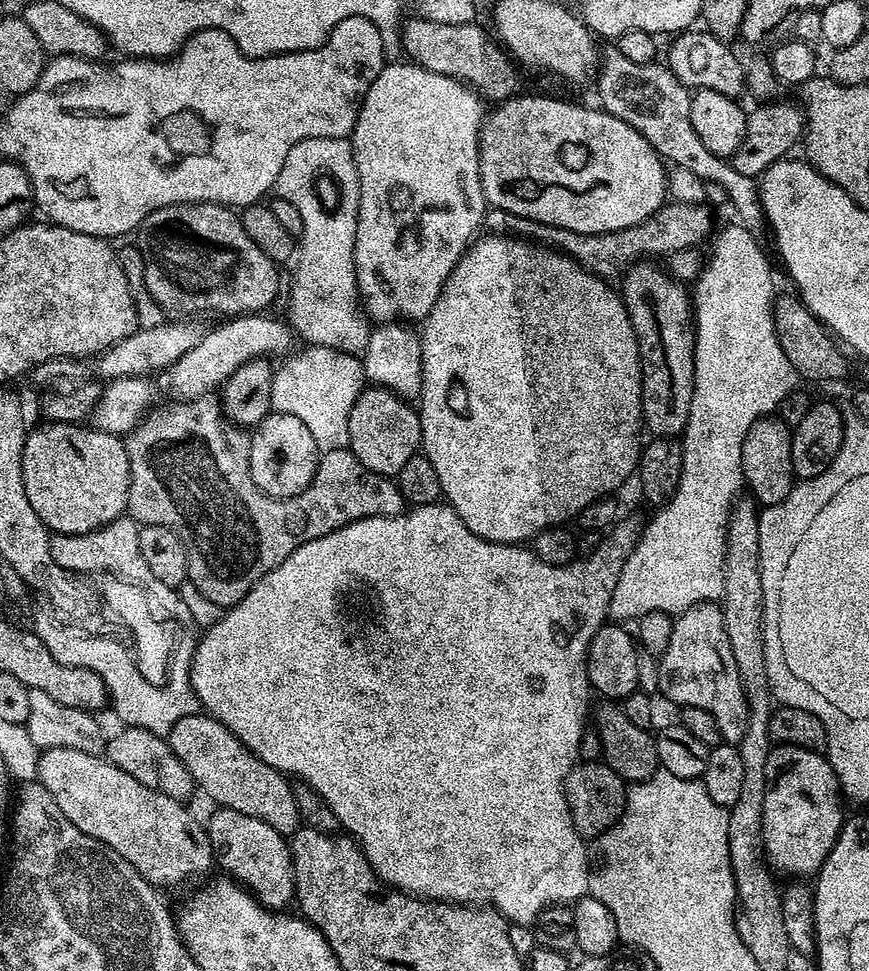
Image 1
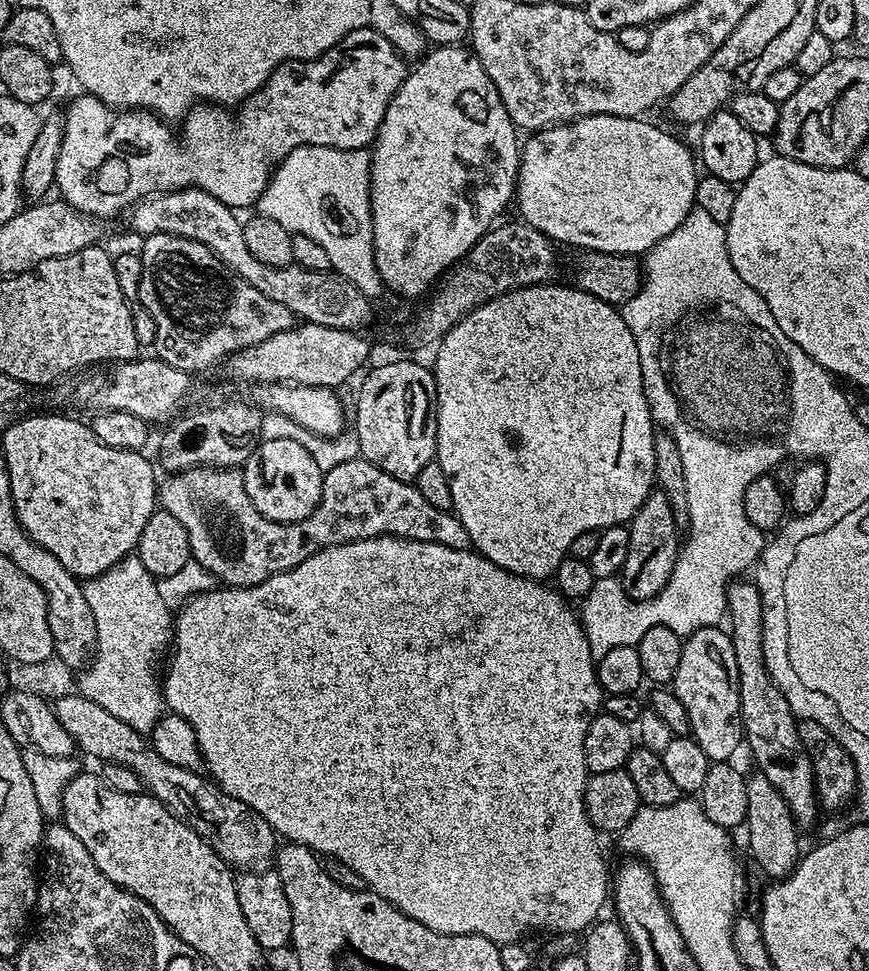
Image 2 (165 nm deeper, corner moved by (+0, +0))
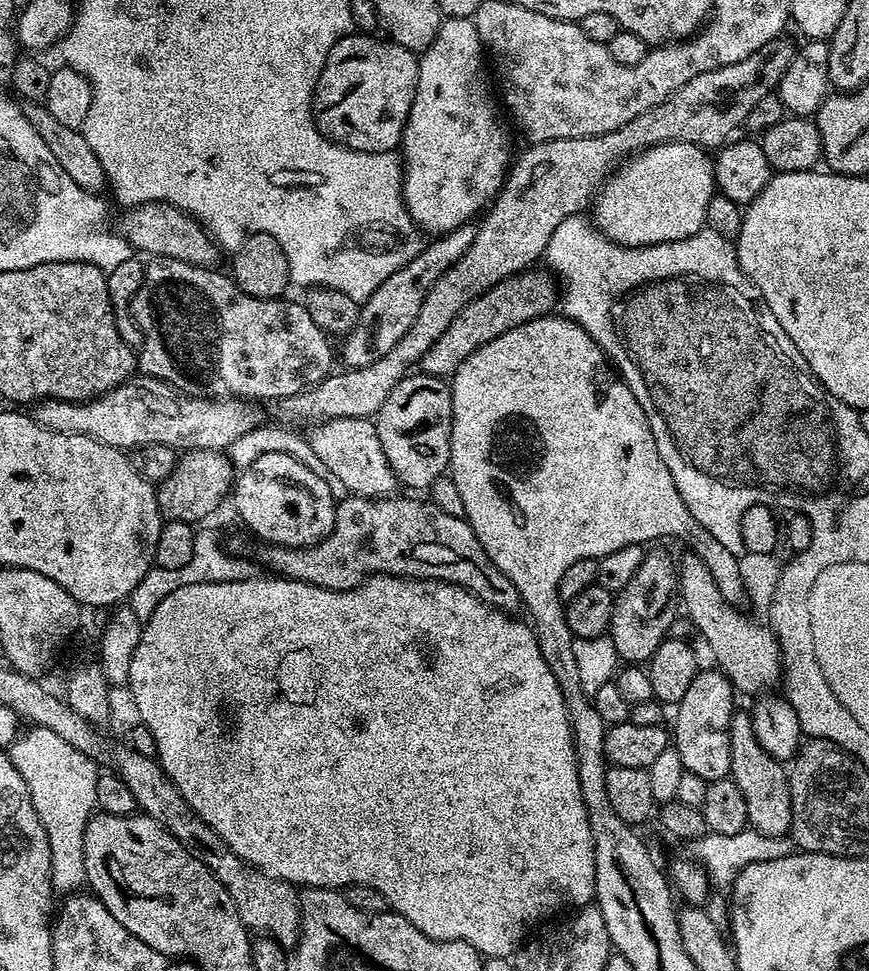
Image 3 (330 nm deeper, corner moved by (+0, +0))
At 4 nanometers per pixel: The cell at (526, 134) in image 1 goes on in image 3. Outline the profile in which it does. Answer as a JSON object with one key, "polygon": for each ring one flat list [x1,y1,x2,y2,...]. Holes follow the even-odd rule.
{"polygon":[[686,142,659,144,653,148,645,148,643,152,626,160,604,182,602,190,596,193,590,212,593,212,591,215,600,232,616,244,624,244,628,248,645,248,648,244,674,242,701,232,705,227,706,208,716,191,714,160,705,149]]}

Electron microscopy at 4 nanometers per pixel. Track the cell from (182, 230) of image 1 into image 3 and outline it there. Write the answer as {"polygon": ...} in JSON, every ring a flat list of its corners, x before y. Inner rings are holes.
{"polygon":[[163,258,153,259,144,269,142,286,138,294,134,294,132,303,132,316,136,320,136,325,142,330,144,341,138,349,138,368,145,376,153,376,162,382,171,384,185,396,202,396,205,398,239,398,261,402,260,400,273,400,279,402,285,396,293,396,299,392,304,392,308,388,320,384,333,371,332,356,334,360,334,348,331,348,329,337,318,326,314,326,314,318,310,318,308,311,304,309,303,303,296,304,289,298,277,298,275,300,263,300,254,298,246,294,236,285,231,275,224,276,212,268,200,268,197,264,187,264,181,260,165,260]]}

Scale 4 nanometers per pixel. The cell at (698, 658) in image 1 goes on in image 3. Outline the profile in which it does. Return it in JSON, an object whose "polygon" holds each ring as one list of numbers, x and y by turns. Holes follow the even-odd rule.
{"polygon":[[719,670,713,672,697,671,694,682,690,682,690,690,675,705,676,712,676,732,674,728,674,746,678,750,678,758,682,758,684,771,690,774,698,774,698,778,706,781,723,780,730,773,730,722,732,713,737,711,737,693,734,687]]}

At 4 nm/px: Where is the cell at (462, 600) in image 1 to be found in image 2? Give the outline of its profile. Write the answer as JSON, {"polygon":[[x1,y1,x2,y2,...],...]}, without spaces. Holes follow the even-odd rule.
{"polygon":[[375,536,323,548,318,550,318,554,310,554,306,562,285,572,268,576,260,584,249,588,220,586,213,591,203,592,184,604,174,620,172,669,162,676,164,702,171,715,181,716,186,718,186,722,190,722,203,757,203,767,208,767,207,775,216,781,216,785,223,792,237,796,238,802,246,802,259,816,266,818,266,822,277,837,306,846,321,857,331,857,338,862,346,862,346,866,354,866,356,873,362,874,365,885,371,891,383,894,387,900,391,900,395,908,402,910,402,914,413,916,414,922,422,922,422,926,435,932,490,938,499,945,508,944,512,940,523,941,527,932,580,934,585,931,586,926,593,923,594,918,601,915,600,907,603,906,604,899,607,901,610,896,610,868,608,872,607,866,600,861,601,837,594,834,590,818,584,814,584,730,592,721,594,710,601,707,602,689,594,674,594,657,577,609,572,609,573,605,555,587,547,588,548,586,539,580,515,576,510,570,502,570,502,566,494,566,494,562,490,562,471,547,451,548,438,542,403,540,397,536]]}

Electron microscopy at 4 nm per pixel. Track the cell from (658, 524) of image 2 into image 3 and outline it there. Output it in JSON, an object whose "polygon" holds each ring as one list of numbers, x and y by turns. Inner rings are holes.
{"polygon":[[653,547,645,551,641,565,624,589,615,593,613,602,610,637,621,661,628,664,644,664,653,656,663,640,669,639,672,625,678,619,678,564,671,560,662,549]]}

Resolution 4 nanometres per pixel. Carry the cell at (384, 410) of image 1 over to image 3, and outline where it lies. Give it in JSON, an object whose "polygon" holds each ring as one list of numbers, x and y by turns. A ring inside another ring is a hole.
{"polygon":[[423,374,403,376,390,390,390,398,376,411,374,423,382,454,405,489,426,490,434,478,448,472,450,430,452,429,452,389,447,379]]}

